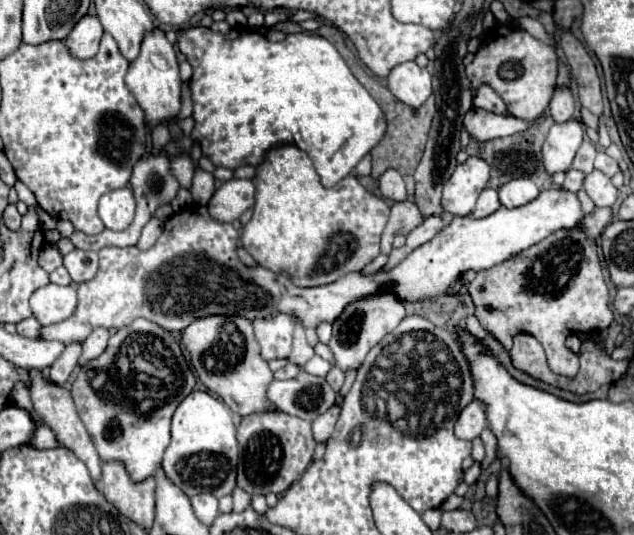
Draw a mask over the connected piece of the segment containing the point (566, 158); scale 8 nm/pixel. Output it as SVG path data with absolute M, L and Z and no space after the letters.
M577 119L565 123L553 123L543 145L543 163L545 169L553 175L557 171L569 171L573 157L583 143L585 127Z

